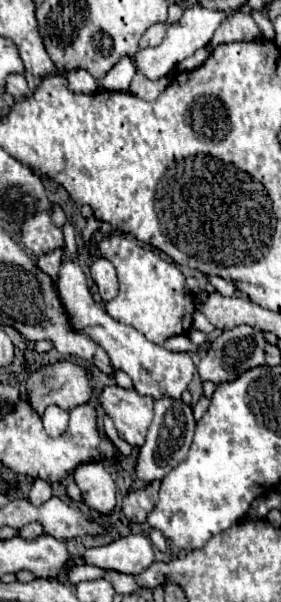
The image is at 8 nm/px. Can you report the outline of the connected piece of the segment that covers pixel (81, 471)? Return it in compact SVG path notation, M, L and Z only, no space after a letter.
M104 460L82 462L74 468L74 480L82 490L84 502L102 512L110 514L116 506L116 482Z

